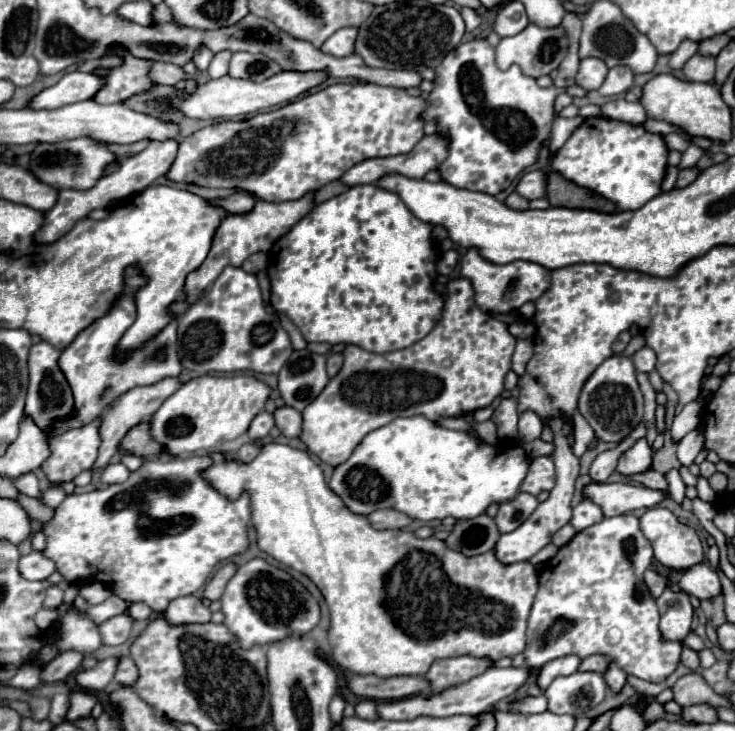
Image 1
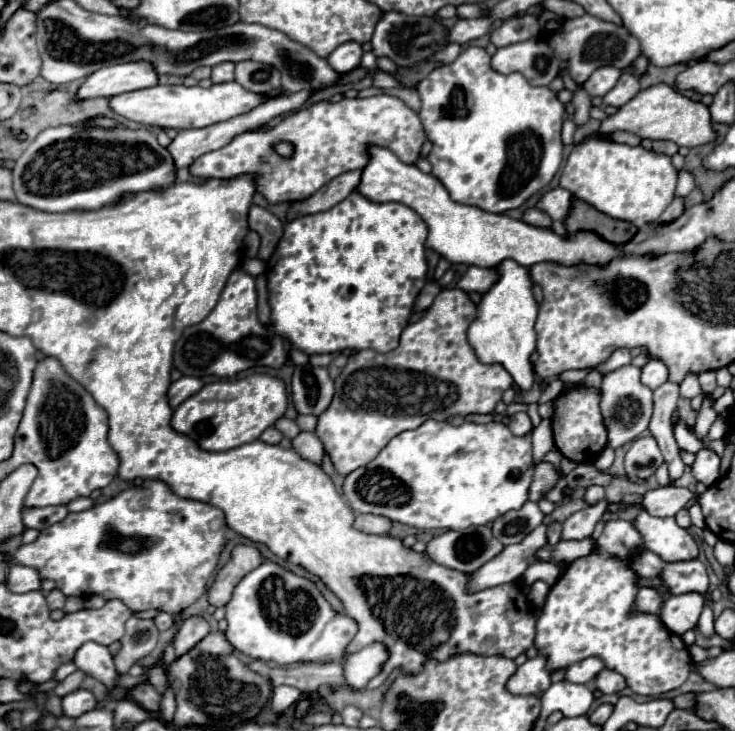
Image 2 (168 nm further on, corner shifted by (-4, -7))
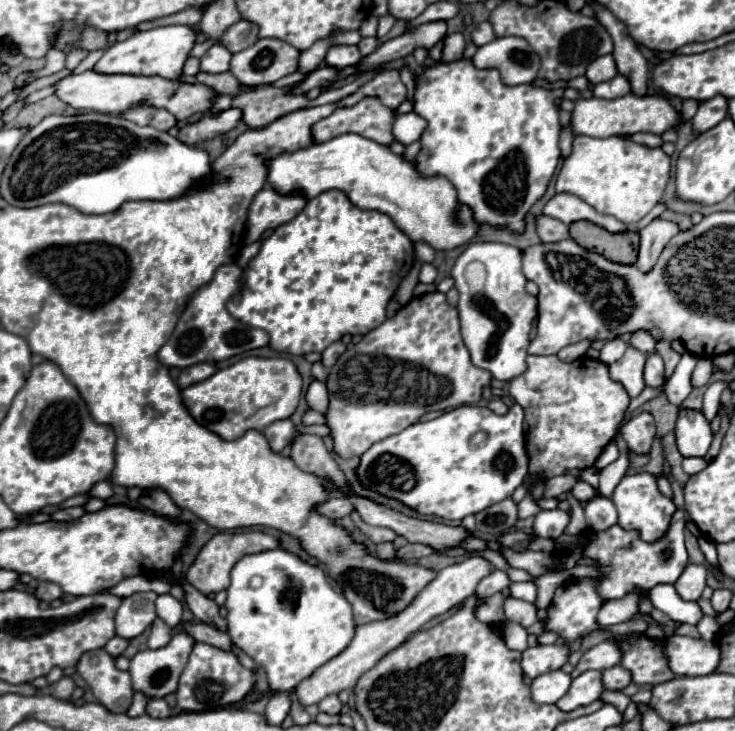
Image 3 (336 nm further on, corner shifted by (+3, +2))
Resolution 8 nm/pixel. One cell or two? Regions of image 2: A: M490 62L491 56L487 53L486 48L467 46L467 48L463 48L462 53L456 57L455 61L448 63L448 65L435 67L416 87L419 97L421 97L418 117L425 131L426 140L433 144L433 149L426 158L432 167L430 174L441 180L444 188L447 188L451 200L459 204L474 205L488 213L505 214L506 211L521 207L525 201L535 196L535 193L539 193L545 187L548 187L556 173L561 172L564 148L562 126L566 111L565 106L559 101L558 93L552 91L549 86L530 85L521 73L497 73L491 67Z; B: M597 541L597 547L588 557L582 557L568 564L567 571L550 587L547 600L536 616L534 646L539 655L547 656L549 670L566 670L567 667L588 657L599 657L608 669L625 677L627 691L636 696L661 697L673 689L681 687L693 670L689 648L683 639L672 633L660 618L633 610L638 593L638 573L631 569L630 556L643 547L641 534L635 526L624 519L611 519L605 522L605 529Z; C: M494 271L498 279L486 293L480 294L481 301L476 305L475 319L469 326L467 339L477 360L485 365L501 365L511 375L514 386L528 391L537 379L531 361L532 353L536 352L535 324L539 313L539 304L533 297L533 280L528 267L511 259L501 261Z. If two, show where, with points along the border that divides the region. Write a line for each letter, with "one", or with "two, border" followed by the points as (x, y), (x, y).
A: one
B: one
C: one

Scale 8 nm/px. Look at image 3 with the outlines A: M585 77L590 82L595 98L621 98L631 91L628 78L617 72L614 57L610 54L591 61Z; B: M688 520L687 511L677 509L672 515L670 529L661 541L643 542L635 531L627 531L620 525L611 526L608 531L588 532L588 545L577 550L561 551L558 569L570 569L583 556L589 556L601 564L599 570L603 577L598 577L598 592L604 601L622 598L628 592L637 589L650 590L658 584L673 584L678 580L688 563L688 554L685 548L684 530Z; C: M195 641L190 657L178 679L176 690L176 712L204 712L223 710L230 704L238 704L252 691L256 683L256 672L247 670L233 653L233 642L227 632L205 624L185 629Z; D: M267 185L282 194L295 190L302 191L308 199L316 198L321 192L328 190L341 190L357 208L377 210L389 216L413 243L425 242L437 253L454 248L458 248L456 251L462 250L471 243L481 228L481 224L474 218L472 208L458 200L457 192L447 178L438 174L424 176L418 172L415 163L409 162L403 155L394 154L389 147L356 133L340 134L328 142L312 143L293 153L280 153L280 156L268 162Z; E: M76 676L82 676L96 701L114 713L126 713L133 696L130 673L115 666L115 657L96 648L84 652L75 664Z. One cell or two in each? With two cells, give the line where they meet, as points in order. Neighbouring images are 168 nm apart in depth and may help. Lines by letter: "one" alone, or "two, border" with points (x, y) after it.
A: two, border (618, 74), (604, 81), (591, 86)
B: one
C: two, border (195, 642), (203, 641), (231, 651)
D: one
E: one

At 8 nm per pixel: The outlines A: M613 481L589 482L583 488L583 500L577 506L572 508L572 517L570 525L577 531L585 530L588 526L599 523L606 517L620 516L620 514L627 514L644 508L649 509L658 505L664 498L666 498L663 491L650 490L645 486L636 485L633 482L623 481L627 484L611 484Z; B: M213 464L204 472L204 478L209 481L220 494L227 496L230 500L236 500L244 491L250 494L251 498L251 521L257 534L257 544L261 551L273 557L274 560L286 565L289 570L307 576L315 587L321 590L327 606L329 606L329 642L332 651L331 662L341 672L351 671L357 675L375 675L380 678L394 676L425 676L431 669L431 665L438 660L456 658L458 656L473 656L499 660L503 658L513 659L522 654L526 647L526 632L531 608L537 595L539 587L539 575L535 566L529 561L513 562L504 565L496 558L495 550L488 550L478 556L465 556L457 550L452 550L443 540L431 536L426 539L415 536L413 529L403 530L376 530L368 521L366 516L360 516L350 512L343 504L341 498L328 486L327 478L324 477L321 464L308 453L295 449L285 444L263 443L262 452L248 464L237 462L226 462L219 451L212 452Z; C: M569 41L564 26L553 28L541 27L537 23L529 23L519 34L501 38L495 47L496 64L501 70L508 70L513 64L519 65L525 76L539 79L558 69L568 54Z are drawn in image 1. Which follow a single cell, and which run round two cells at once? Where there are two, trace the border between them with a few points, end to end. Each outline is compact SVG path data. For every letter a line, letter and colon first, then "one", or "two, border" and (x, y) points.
A: two, border (583, 499), (589, 498), (602, 510), (605, 517)
B: one
C: one

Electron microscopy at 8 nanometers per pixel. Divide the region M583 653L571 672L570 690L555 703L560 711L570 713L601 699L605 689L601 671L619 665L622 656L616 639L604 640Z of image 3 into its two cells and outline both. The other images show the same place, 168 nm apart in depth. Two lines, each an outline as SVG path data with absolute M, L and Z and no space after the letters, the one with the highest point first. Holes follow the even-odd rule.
M616 639L604 640L583 652L578 665L571 672L571 677L576 678L588 670L601 670L617 666L621 660L621 650Z
M588 670L573 678L570 690L555 705L560 711L570 713L580 706L590 705L591 702L601 699L604 689L601 670Z

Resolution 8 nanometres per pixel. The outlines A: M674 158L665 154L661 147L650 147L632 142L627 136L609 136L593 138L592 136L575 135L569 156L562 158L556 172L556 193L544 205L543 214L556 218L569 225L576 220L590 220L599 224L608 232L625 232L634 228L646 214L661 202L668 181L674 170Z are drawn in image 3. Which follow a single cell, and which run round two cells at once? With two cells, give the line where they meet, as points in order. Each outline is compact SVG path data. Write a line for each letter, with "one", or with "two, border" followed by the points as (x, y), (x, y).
A: two, border (557, 193), (560, 191), (573, 193), (600, 213), (612, 215), (629, 227)

